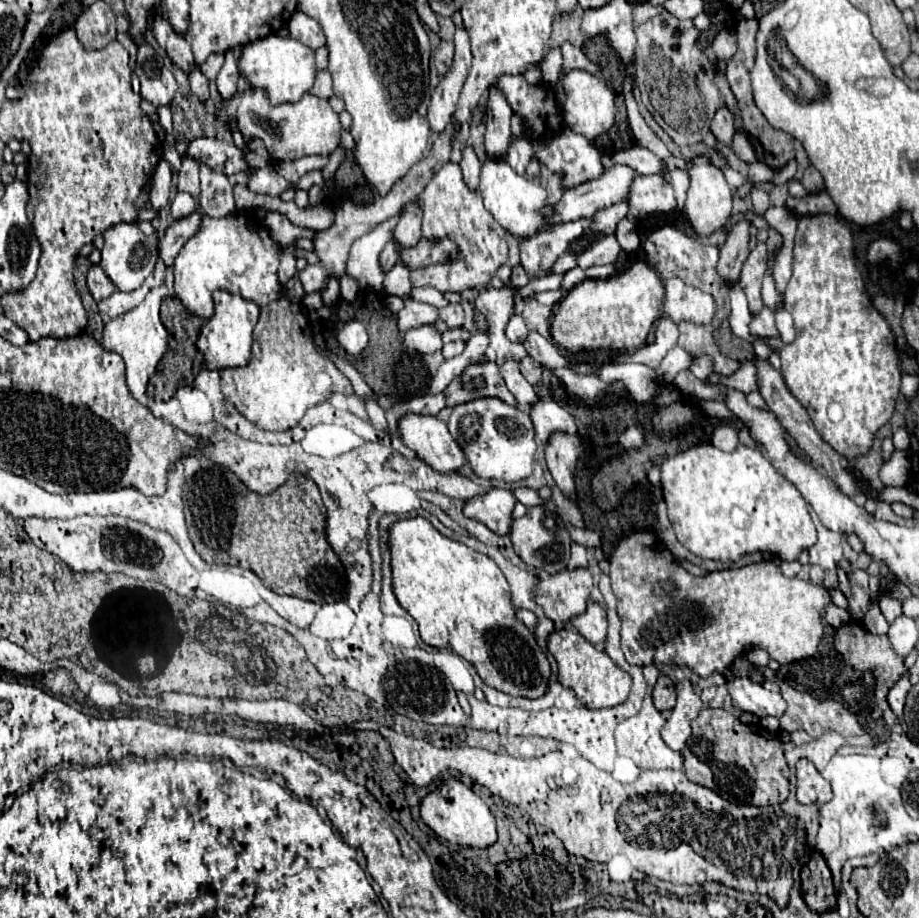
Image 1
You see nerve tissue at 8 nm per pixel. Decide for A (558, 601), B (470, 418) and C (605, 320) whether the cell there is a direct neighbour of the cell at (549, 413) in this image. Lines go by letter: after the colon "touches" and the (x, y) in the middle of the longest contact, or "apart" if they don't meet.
A: apart
B: touches (532, 425)
C: apart

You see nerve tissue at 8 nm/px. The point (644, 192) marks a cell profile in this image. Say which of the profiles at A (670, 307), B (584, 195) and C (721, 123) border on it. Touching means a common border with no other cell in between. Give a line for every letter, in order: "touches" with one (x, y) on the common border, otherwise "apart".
A: apart
B: touches (631, 184)
C: apart

